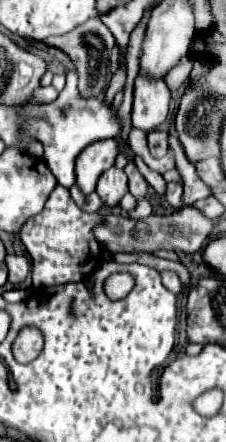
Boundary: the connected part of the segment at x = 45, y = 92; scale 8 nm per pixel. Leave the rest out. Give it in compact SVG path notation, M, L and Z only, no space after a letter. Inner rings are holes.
M50 85L50 87L40 87L38 91L36 91L36 97L30 101L30 103L40 103L40 101L44 101L44 103L52 103L56 97L58 97L60 93Z

